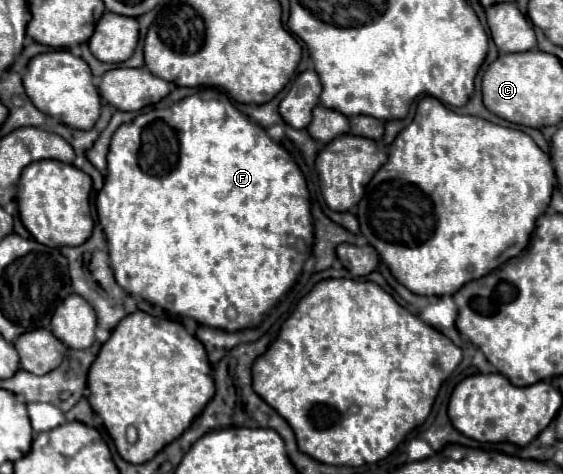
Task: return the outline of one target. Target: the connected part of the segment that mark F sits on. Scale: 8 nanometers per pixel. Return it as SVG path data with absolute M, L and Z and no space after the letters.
M205 88L193 96L187 96L175 102L171 108L165 110L147 110L139 114L133 122L119 126L113 134L109 156L107 156L107 178L103 190L97 194L95 208L99 216L99 224L107 236L109 244L109 260L115 280L121 288L125 288L131 296L143 298L155 306L161 306L169 314L175 316L189 316L199 324L237 332L243 328L253 328L263 322L263 316L277 304L277 300L293 286L297 276L303 270L305 260L313 252L313 218L309 208L309 190L303 172L293 162L291 154L273 142L265 128L249 120L243 112L239 112L231 100L217 88Z

